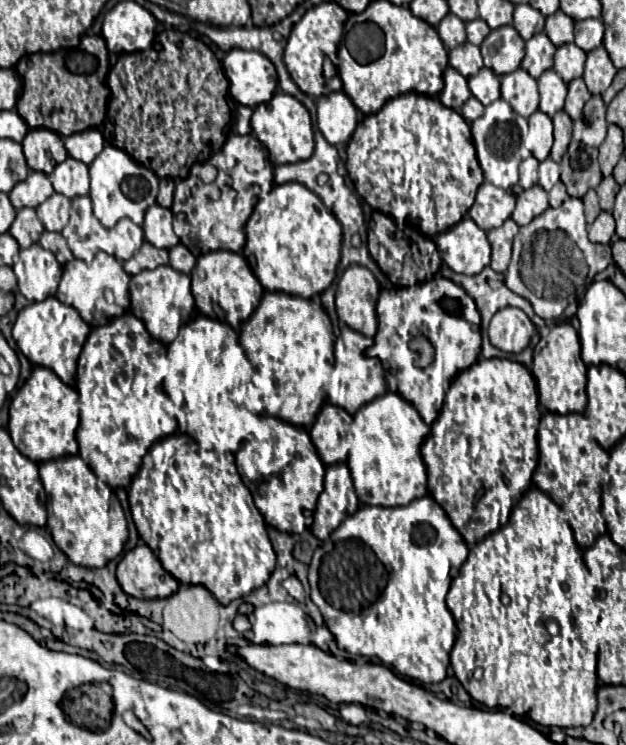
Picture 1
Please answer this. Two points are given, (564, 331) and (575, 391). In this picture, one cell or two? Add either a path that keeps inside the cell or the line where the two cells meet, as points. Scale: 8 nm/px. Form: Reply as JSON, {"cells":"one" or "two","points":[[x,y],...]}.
{"cells":"one","points":[[554,336],[554,348]]}

